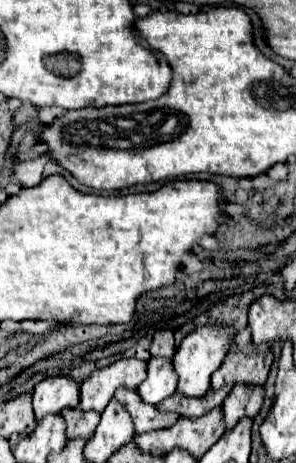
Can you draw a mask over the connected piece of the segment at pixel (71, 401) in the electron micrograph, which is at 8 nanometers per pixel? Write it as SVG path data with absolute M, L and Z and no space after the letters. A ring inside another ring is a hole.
M46 378L42 380L32 394L32 406L36 422L48 414L60 414L64 408L78 406L78 384L70 378Z

